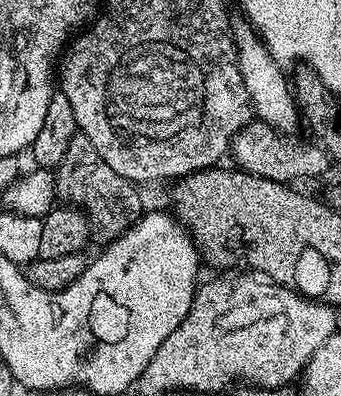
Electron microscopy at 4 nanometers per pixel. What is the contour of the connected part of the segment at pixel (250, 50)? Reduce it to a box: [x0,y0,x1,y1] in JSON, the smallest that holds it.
[233,20,299,131]

